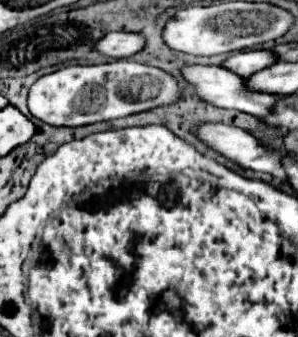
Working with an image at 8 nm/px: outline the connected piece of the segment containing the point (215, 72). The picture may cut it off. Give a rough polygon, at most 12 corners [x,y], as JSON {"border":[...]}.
{"border":[[183,66],[199,100],[271,116],[281,96],[251,92],[221,66]]}

